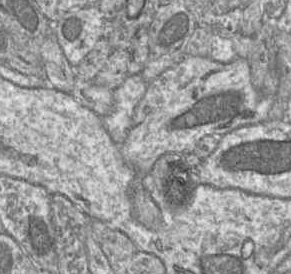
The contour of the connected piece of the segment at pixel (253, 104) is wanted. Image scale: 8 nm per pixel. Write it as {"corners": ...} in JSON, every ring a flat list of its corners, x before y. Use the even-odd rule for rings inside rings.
{"corners":[[184,55,179,64,165,70,150,81,145,95,135,109,129,133,124,143,120,145,122,157,137,172,137,180,131,191,134,218,152,230,158,230,162,225,161,211,150,192,142,184,142,179,151,172,155,162,162,155,193,153,204,136,213,135,220,139,224,134,239,127,263,122,257,114,257,104,260,98,261,94,252,84,250,64,241,57,223,64,208,57]]}

